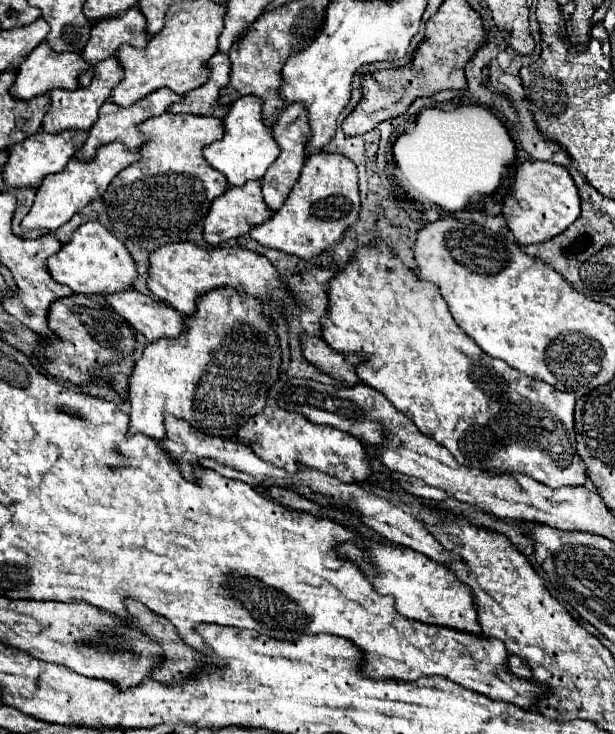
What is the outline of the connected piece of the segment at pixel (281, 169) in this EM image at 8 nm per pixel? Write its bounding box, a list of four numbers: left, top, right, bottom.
[262,103,310,211]

